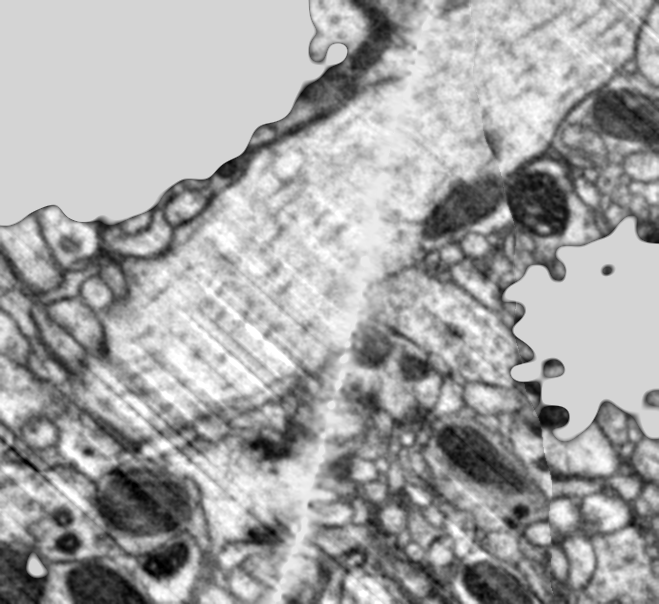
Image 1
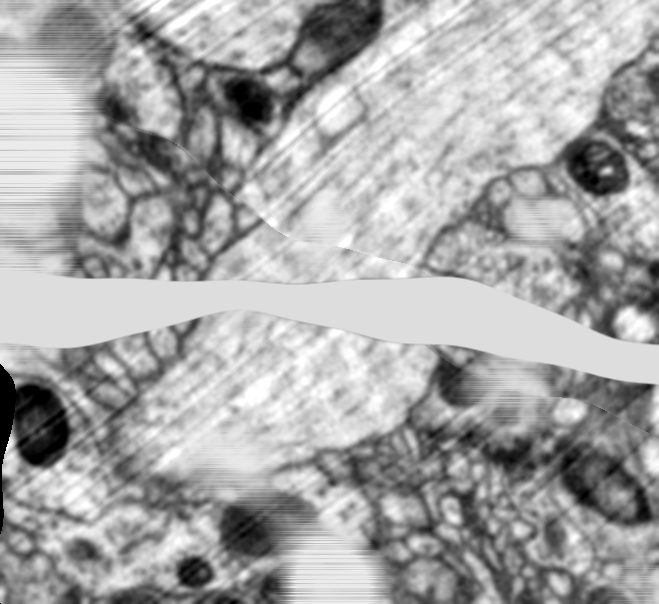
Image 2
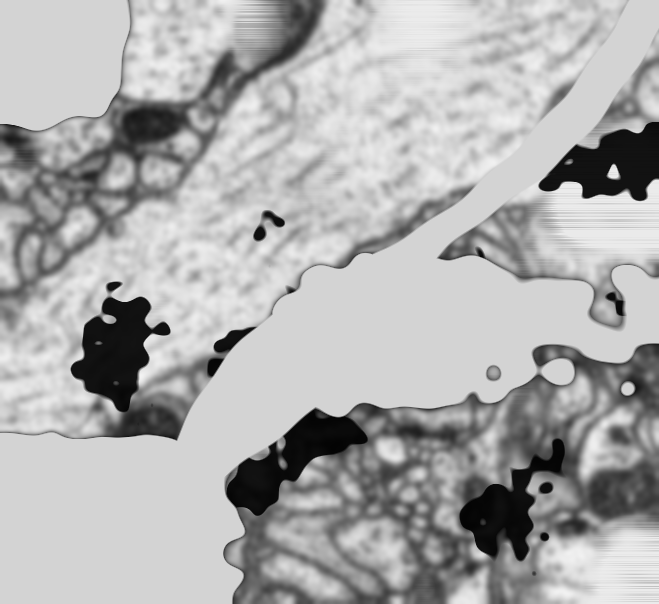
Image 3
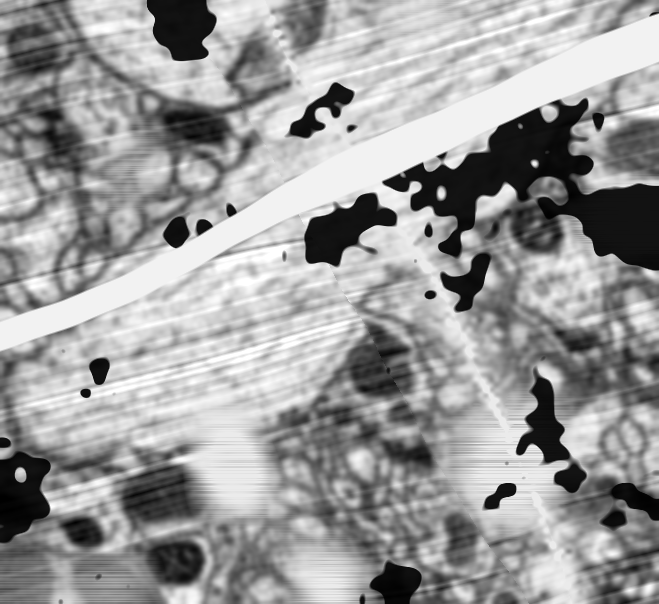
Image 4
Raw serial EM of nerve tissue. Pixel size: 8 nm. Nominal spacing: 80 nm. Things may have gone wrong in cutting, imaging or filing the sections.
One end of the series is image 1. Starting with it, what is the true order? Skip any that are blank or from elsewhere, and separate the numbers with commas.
1, 2, 4, 3

